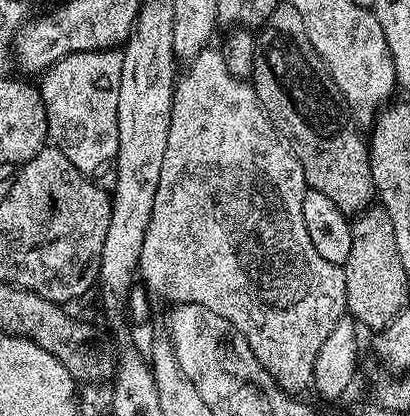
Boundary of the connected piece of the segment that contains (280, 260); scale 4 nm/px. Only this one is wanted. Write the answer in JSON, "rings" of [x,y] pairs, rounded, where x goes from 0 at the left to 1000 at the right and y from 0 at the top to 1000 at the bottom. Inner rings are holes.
{"rings":[[[527,115],[498,118],[473,147],[449,159],[451,178],[429,188],[422,209],[422,264],[417,267],[417,305],[407,315],[407,365],[398,370],[398,401],[388,411],[388,450],[378,457],[378,498],[368,507],[368,546],[359,546],[359,575],[349,575],[349,603],[339,639],[339,666],[376,707],[405,714],[412,728],[454,733],[476,728],[524,748],[524,757],[544,757],[568,781],[571,793],[593,805],[593,815],[612,834],[622,863],[641,873],[641,882],[671,911],[671,921],[693,945],[734,950],[763,921],[768,863],[778,853],[778,834],[798,825],[798,805],[846,752],[846,671],[841,649],[817,632],[798,632],[778,603],[768,603],[768,584],[759,584],[759,565],[749,565],[749,536],[739,536],[739,478],[749,462],[739,401],[729,382],[705,356],[693,329],[666,305],[654,272],[639,257],[615,202],[605,192],[563,180],[554,171],[554,151],[544,151],[544,132]]]}

